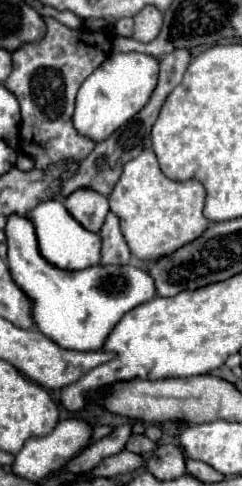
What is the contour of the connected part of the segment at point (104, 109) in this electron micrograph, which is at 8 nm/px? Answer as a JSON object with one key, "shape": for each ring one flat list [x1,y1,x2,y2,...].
{"shape":[[110,54,80,86,76,96,76,132,94,142,106,140,114,130,126,124,136,112,144,108,158,80,158,60,140,54]]}

